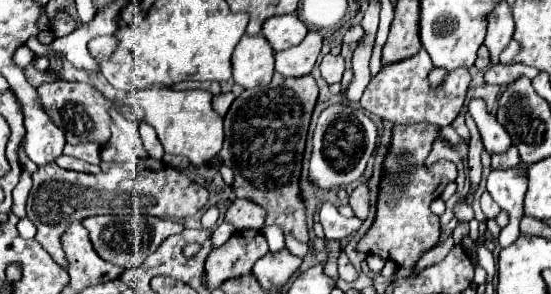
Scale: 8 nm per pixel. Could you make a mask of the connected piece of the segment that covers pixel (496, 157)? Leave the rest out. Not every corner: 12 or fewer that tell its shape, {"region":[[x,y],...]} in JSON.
{"region":[[517,146],[491,156],[493,168],[511,168],[519,162]]}

